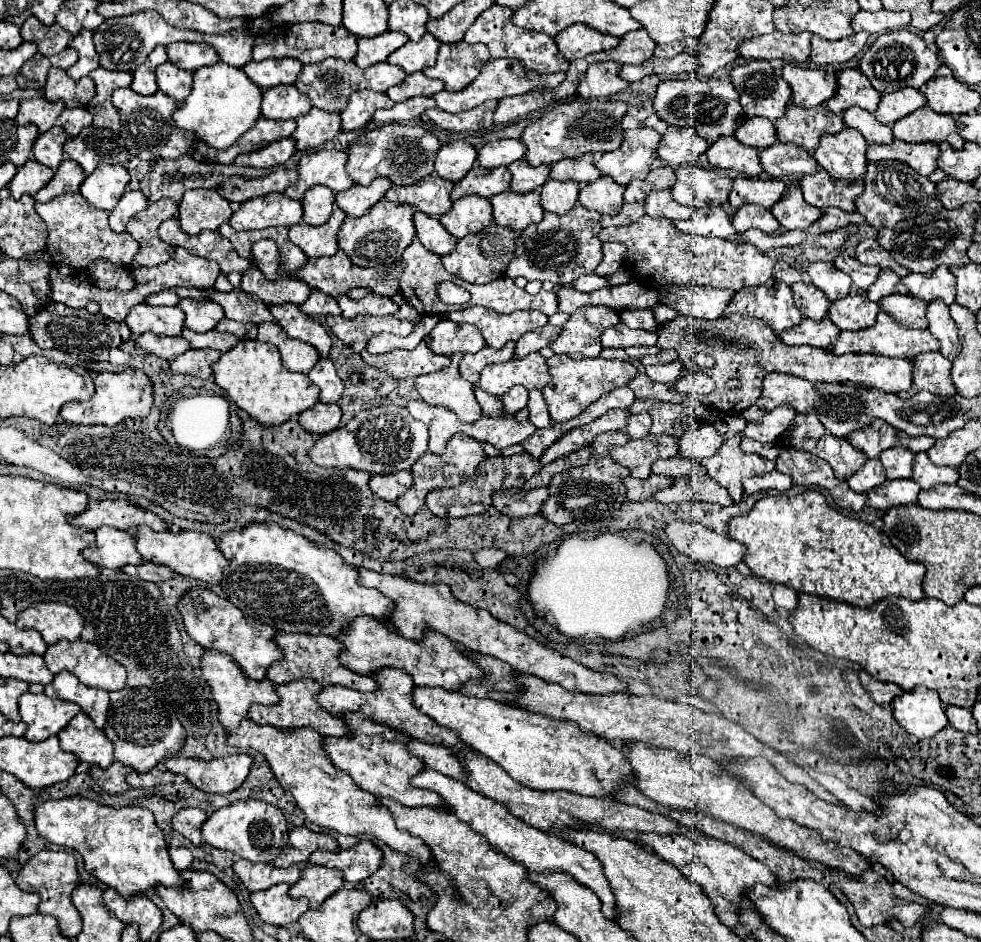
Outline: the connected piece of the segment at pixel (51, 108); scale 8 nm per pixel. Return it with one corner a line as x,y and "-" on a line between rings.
31,98
23,100
19,106
17,122
19,124
35,124
39,132
47,132
51,126
55,126
55,120
63,112
63,102
49,102
45,98

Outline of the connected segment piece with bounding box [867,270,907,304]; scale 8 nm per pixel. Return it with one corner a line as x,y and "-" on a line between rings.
881,270
881,274
877,276
877,280
873,282
873,286
869,288
867,296
873,302
881,302
885,296
889,294
907,294
907,288
901,284
899,276
893,270

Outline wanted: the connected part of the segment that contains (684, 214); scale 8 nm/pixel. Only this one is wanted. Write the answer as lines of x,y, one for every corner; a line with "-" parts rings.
655,190
645,198
645,212
653,218
669,218
669,220
683,220
693,214
691,208
675,202
671,198
671,190

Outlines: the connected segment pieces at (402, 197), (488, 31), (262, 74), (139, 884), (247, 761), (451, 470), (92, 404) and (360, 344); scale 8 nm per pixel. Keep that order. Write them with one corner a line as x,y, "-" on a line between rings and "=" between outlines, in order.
435,172
429,178
423,178
419,184
413,186
391,186
385,194
385,200
409,204
433,218
439,218
441,214
447,214
451,210
451,194
453,182
443,180
=
493,4
465,32
465,42
469,42
469,44
483,42
489,48
493,58
513,58
513,60
519,60
519,62
523,62
525,68
531,68
533,72
539,72
539,74
565,72
569,68
569,62
559,52
555,40
549,38
547,34
539,34
539,32
531,32
531,30
515,26
511,22
511,14
513,14
511,8
503,8
499,4
=
273,58
273,60
263,60
263,62
251,60
243,66
243,72
261,90
267,90
279,84
295,84
301,68
303,66
295,58
=
71,796
35,806
35,828
39,836
47,838
51,844
77,850
83,858
85,870
121,896
131,898
159,884
185,886
169,860
163,832
147,808
111,808
87,798
=
247,754
199,760
199,758
169,758
165,762
173,774
183,774
195,788
211,794
227,794
239,788
253,766
253,758
=
455,434
451,436
451,440
447,442
447,448
443,450
443,454
433,454
433,452
425,452
411,468
411,474
413,474
413,486
397,498
397,506
403,514
411,516
411,514
417,514
417,510
425,504
425,496
429,490
433,488
447,488
447,486
457,486
461,484
465,478
469,478
477,464
485,458
483,450
481,450
481,444
477,440
469,440
467,436
463,434
=
125,370
119,374
99,372
95,378
95,396
87,402
65,404
59,416
69,424
105,424
115,426
127,418
145,418
151,412
153,388
141,370
=
327,316
325,322
327,328
353,352
361,352
367,340
377,332
409,336
415,328
413,320
399,320
395,316
355,316
351,320
343,316

